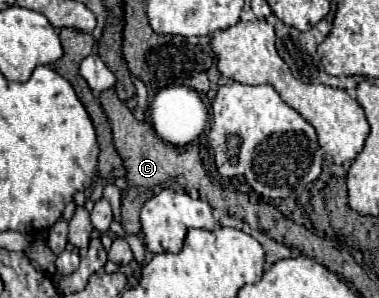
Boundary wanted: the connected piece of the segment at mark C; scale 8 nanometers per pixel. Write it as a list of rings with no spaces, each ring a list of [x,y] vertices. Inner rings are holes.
[[[114,88],[104,90],[100,94],[100,104],[102,110],[108,116],[108,122],[112,126],[112,138],[114,138],[114,146],[120,154],[120,158],[124,160],[126,166],[126,180],[128,180],[128,188],[122,194],[122,226],[126,232],[130,234],[138,234],[140,232],[140,210],[144,206],[146,200],[150,200],[154,194],[158,194],[164,188],[170,188],[172,180],[176,178],[176,174],[184,172],[184,176],[188,178],[188,188],[186,192],[194,198],[202,196],[204,190],[204,182],[206,182],[206,174],[202,170],[202,162],[200,162],[200,154],[198,154],[198,146],[190,144],[184,148],[172,146],[164,140],[158,138],[158,134],[154,132],[154,128],[146,122],[138,122],[132,112],[128,110],[128,106],[116,96]]]

